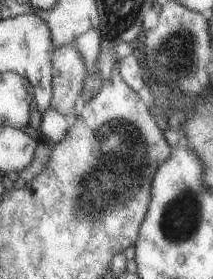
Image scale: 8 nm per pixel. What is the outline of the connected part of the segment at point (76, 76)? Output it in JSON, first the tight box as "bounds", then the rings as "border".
{"bounds":[50,43,84,118],"border":[[[73,43],[55,48],[51,55],[50,109],[74,118],[74,101],[78,98],[84,81],[84,61]]]}

